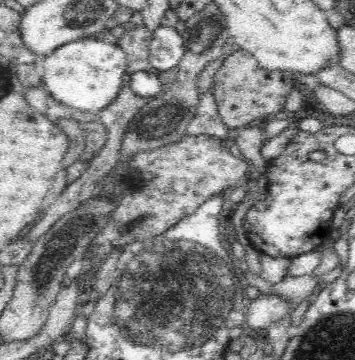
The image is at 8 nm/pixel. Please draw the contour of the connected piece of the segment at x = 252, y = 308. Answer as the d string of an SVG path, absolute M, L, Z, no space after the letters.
M260 294L258 298L247 301L245 322L250 328L265 332L269 325L275 321L280 321L293 311L293 305L289 305L279 295Z

